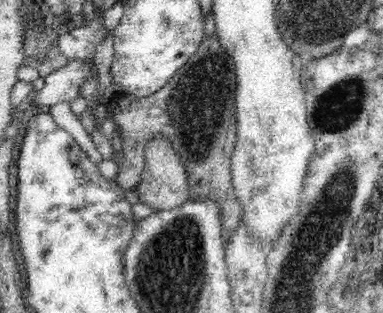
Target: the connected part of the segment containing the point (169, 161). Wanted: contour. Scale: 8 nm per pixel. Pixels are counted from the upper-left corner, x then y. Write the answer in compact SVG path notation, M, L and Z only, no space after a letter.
M156 134L146 144L144 160L145 165L140 182L134 189L138 193L140 202L148 205L153 211L166 211L185 204L188 201L190 190L188 174L173 144L163 134Z

